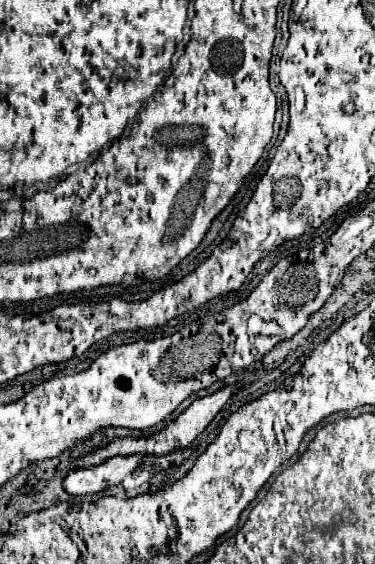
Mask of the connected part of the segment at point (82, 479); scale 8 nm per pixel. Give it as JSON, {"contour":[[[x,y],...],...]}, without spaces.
{"contour":[[[141,454],[141,456],[113,456],[97,466],[79,468],[79,470],[71,472],[65,478],[63,486],[73,496],[101,492],[109,486],[121,484],[123,478],[129,476],[141,464],[143,458],[145,458],[145,454]]]}

